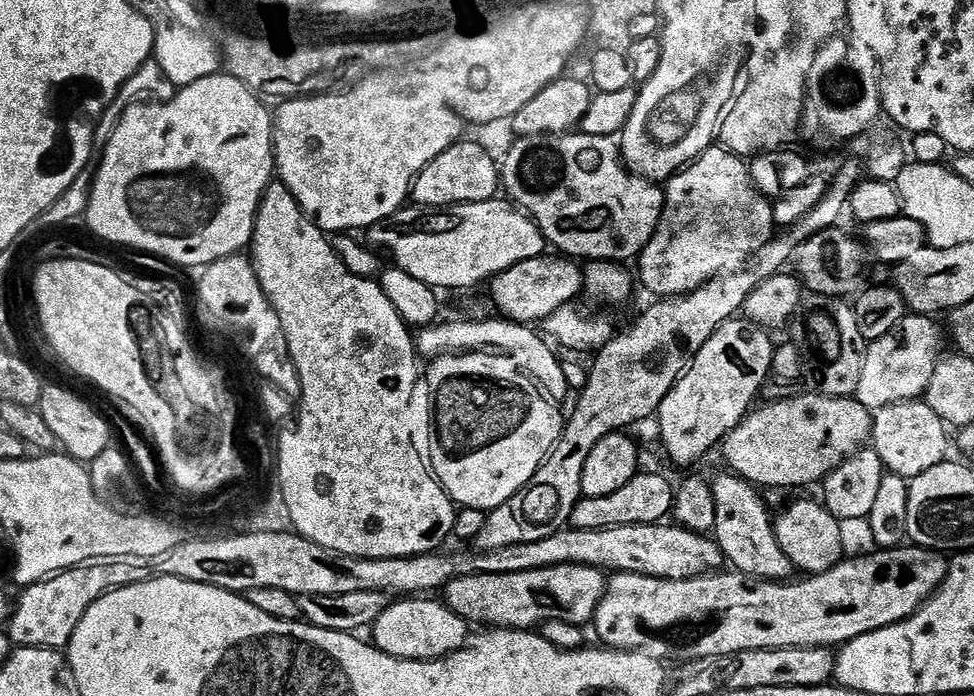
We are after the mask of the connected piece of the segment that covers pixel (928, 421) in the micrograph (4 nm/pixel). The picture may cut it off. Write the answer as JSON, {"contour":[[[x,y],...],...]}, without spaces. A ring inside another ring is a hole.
{"contour":[[[923,399],[911,400],[894,406],[886,406],[875,413],[870,444],[891,475],[901,476],[902,479],[911,482],[949,459],[950,436],[948,440],[948,432],[950,433],[949,425],[945,424],[942,418],[938,418],[938,414],[934,414],[934,410],[927,402]]]}

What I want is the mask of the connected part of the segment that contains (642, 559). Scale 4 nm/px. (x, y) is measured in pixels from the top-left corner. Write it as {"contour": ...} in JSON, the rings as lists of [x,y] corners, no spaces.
{"contour":[[[667,523],[629,525],[623,528],[604,528],[601,532],[565,530],[554,538],[534,546],[535,567],[554,568],[559,564],[581,564],[599,568],[608,574],[629,572],[659,580],[705,580],[710,575],[708,546],[701,537],[681,527],[667,528]]]}

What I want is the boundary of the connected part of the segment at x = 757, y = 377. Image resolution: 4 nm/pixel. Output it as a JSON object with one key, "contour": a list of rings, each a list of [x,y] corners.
{"contour":[[[725,326],[702,346],[692,369],[676,383],[675,390],[660,403],[660,440],[676,464],[688,468],[696,464],[712,447],[728,439],[743,424],[752,403],[772,370],[773,337],[755,327]]]}

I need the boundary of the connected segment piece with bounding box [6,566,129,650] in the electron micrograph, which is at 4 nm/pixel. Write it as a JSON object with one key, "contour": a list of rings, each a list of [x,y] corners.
{"contour":[[[96,566],[75,574],[53,576],[51,580],[35,585],[29,591],[32,593],[13,611],[7,625],[6,631],[12,635],[13,645],[21,648],[67,649],[90,606],[129,583],[127,571],[129,569],[124,566]]]}

